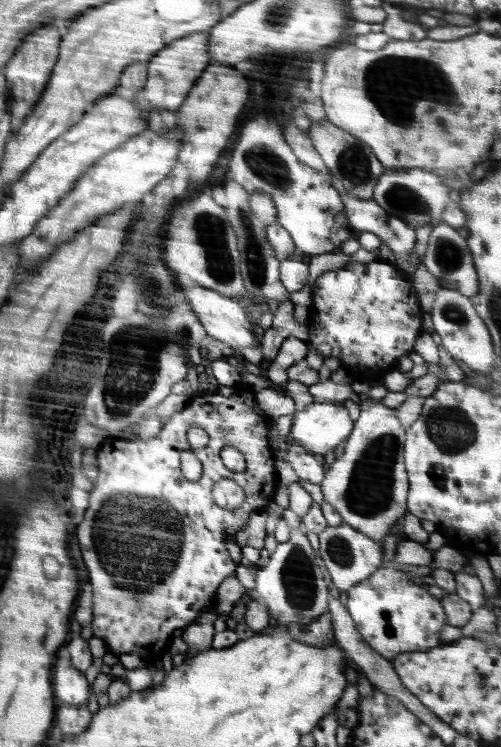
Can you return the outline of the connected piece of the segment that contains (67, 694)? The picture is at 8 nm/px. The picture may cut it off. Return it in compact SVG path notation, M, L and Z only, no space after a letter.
M60 660L56 674L56 694L62 703L70 706L87 706L90 698L90 682L76 667L72 668L68 660Z

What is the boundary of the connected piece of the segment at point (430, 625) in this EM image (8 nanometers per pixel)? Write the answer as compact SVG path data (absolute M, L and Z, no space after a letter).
M406 538L397 544L394 561L384 565L384 567L379 567L375 574L368 576L363 582L356 583L356 586L347 592L346 608L352 620L356 623L356 630L363 636L365 643L388 661L394 660L402 652L426 651L443 646L440 632L447 622L441 600L430 595L428 582L410 579L402 570L403 568L410 568L410 566L428 565L432 561L434 561L434 551L428 550L424 544Z

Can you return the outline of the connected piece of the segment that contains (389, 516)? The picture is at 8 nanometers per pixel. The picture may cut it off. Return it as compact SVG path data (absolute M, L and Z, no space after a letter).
M371 399L362 401L359 418L354 431L346 440L342 456L331 460L328 472L319 484L324 501L340 513L344 523L375 538L380 544L392 532L393 525L401 521L407 512L407 495L411 486L407 478L406 461L403 459L406 442L406 430L400 425L399 414L394 408L388 408Z

